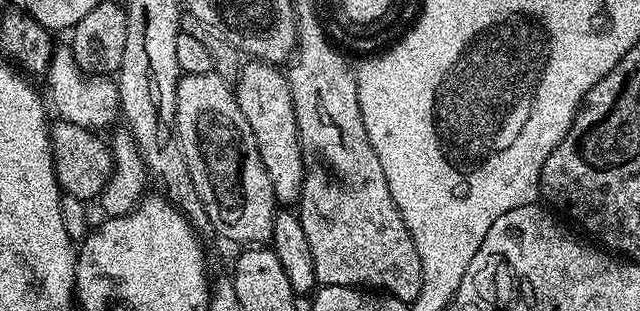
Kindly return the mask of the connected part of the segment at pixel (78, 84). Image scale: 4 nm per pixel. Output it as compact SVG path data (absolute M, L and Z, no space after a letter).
M58 46L53 52L53 60L49 63L47 72L47 80L49 79L49 91L53 94L53 103L57 106L57 111L62 120L71 125L79 125L87 127L91 131L98 133L104 132L104 127L109 127L113 122L118 122L121 115L121 98L117 92L117 84L112 78L104 75L94 75L86 73L79 69L79 65L75 61L72 50L68 46Z

